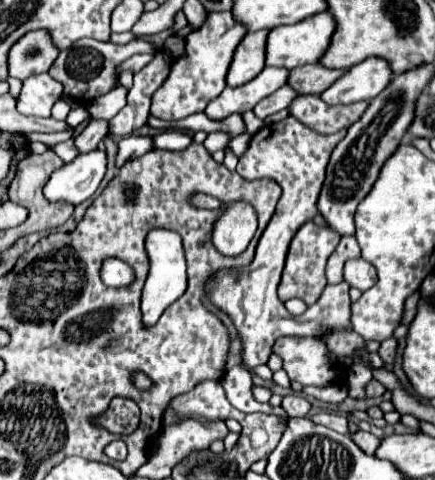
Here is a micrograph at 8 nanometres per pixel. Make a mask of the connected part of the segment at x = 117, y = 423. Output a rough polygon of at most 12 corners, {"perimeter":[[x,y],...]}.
{"perimeter":[[116,396],[102,422],[110,432],[130,434],[140,422],[138,404]]}

